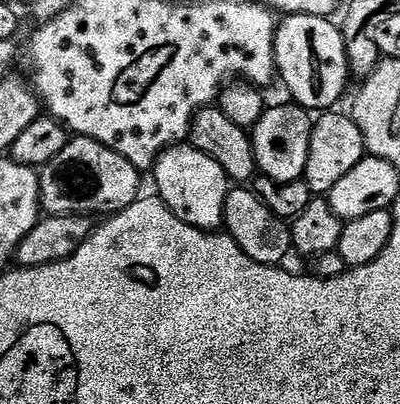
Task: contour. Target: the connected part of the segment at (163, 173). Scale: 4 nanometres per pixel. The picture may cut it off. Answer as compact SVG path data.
M189 143L171 145L165 149L152 170L158 200L162 201L184 223L197 229L218 231L223 228L224 203L230 194L232 182L224 167L216 163L204 151L195 149Z

